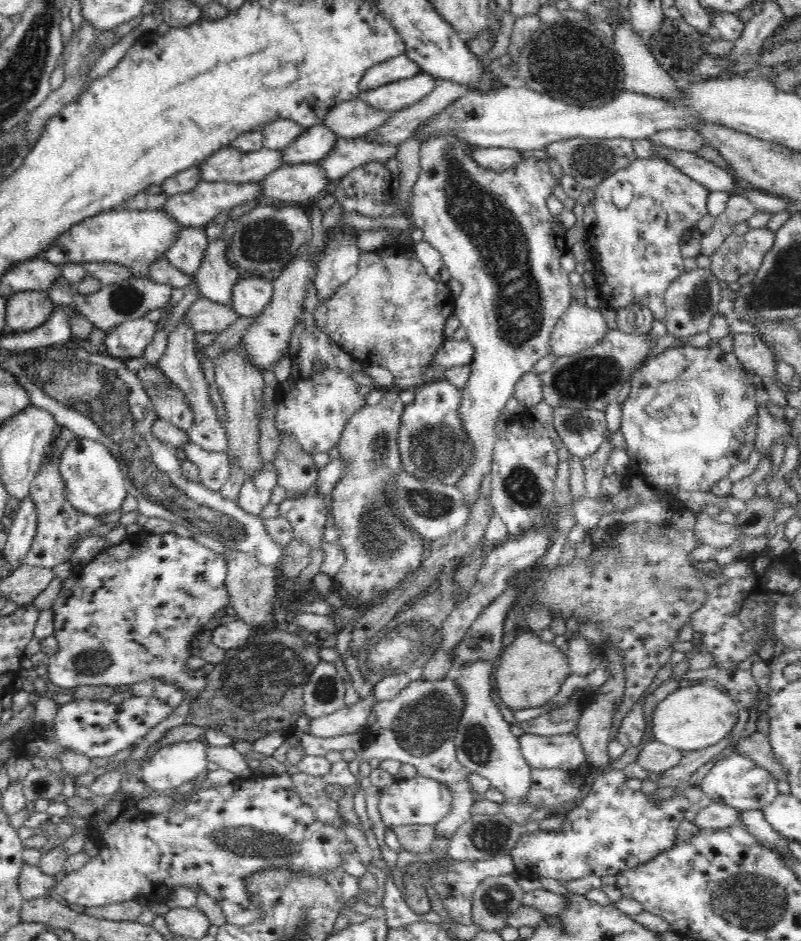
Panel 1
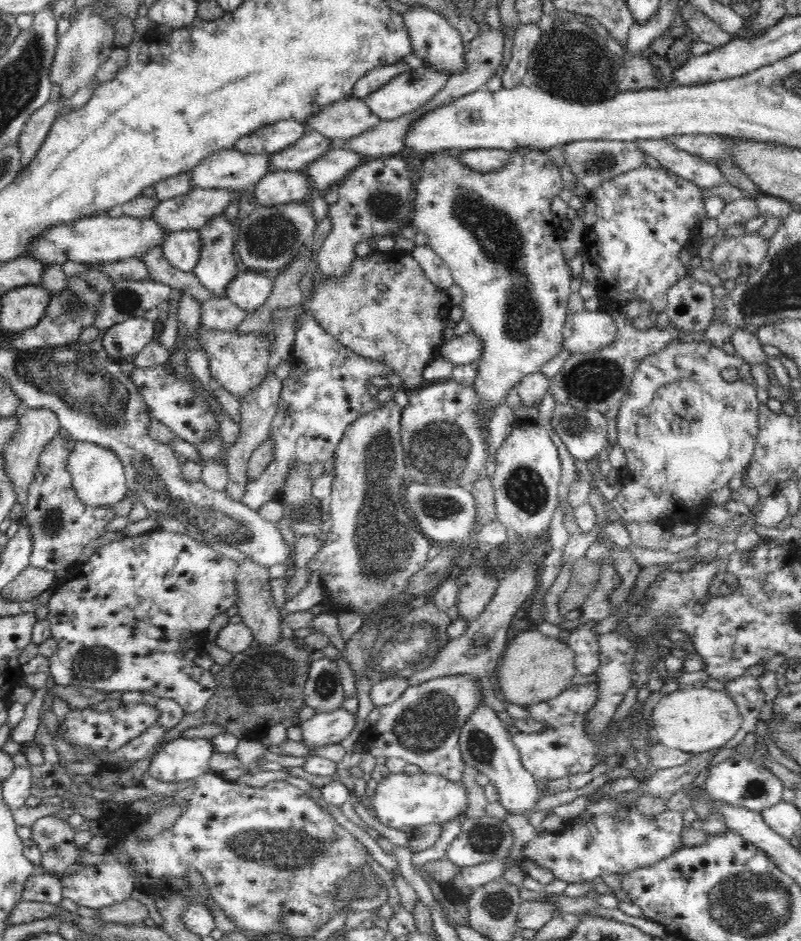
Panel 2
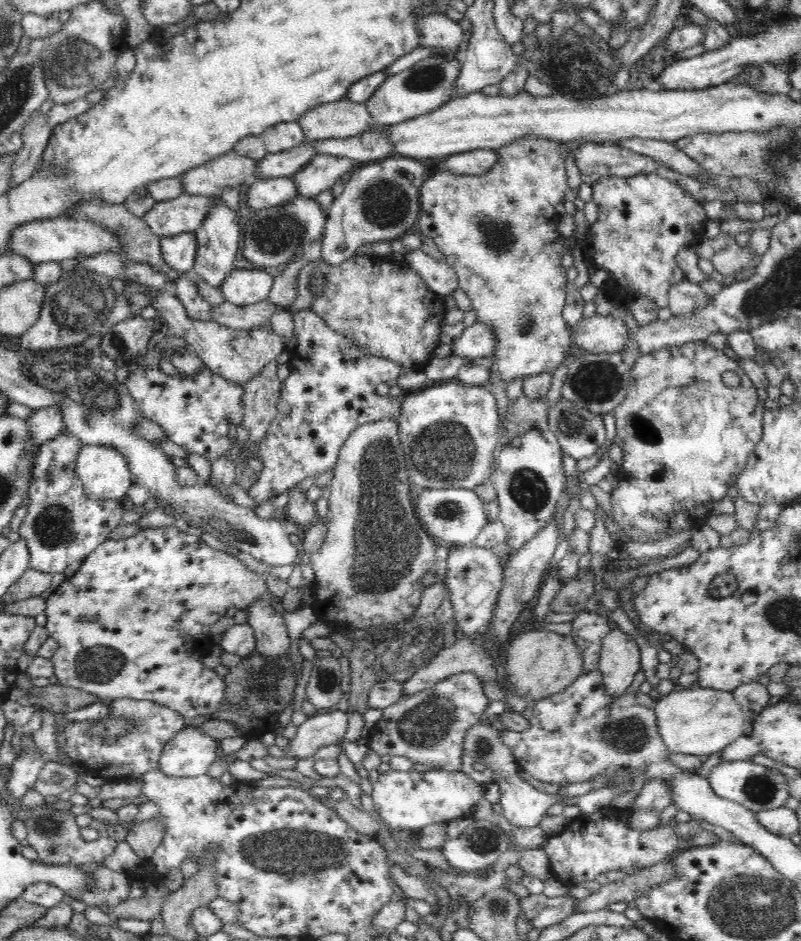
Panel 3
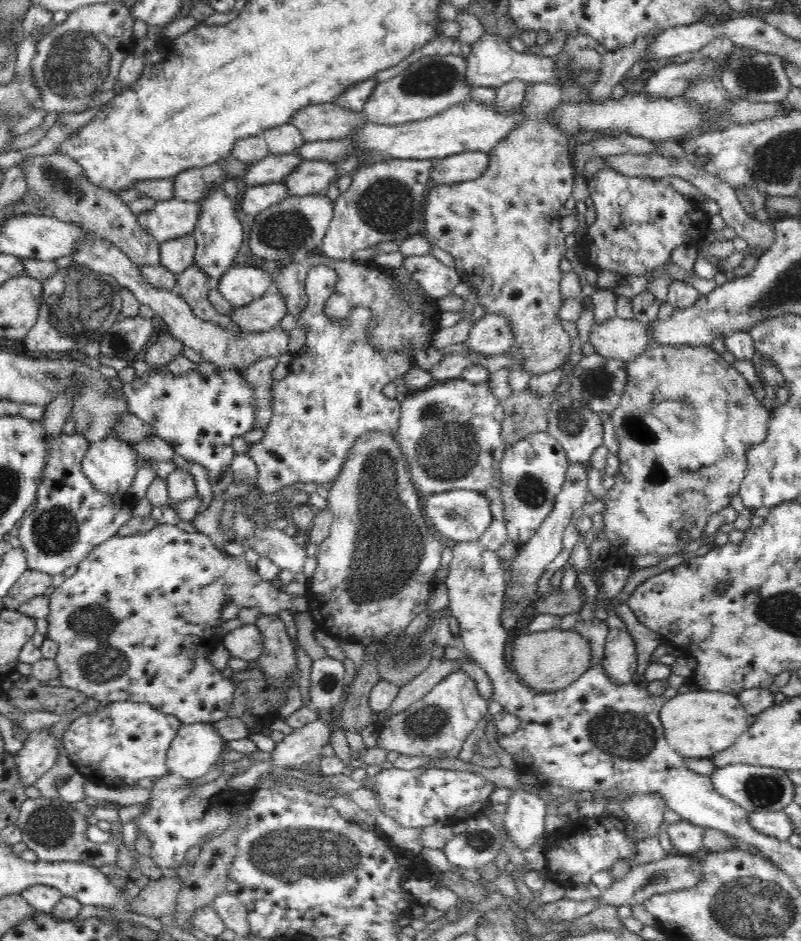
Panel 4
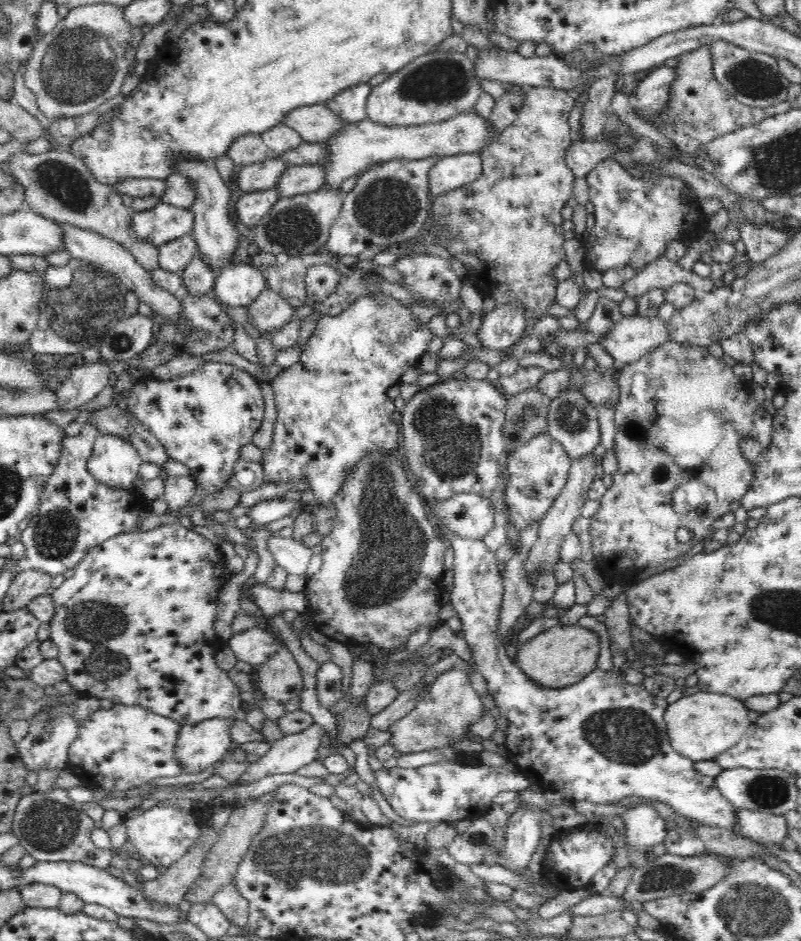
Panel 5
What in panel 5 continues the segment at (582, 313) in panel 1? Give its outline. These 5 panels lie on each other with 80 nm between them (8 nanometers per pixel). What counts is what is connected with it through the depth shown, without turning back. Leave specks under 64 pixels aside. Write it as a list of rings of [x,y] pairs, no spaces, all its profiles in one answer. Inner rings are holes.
[[[624,317],[600,338],[600,344],[611,354],[616,370],[641,360],[645,354],[668,342],[668,325],[660,317]]]

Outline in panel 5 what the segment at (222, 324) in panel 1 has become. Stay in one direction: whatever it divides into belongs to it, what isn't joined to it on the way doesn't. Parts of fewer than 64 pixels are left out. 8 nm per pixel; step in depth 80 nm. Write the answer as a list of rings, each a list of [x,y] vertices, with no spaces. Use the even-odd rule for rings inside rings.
[[[266,288],[259,298],[249,306],[252,323],[260,334],[275,331],[292,320],[296,310],[272,288]]]

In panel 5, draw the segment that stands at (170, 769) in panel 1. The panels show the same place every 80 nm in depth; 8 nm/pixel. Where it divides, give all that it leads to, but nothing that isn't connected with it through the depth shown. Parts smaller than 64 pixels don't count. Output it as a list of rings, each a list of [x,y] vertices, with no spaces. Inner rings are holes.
[[[214,718],[202,720],[198,724],[185,724],[180,730],[175,749],[179,766],[185,768],[187,774],[197,774],[209,766],[218,766],[223,759],[229,757],[233,742],[231,738],[233,720],[234,718]]]

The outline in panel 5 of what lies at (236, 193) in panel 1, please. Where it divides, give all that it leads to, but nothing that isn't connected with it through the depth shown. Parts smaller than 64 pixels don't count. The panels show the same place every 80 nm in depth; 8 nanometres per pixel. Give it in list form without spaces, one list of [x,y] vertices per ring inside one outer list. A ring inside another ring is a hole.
[[[158,203],[148,213],[131,211],[134,232],[145,236],[156,247],[188,235],[193,231],[194,215],[191,208],[178,208],[172,204]]]

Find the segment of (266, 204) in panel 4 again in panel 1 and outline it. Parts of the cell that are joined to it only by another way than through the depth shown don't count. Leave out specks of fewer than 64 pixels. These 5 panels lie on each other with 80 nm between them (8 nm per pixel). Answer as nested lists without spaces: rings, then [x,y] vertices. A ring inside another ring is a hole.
[[[306,162],[306,164],[282,165],[274,169],[268,176],[261,180],[261,193],[259,199],[270,203],[272,200],[284,200],[284,202],[300,201],[308,205],[322,197],[326,192],[332,190],[335,185],[332,180],[324,174],[323,168],[317,162]]]

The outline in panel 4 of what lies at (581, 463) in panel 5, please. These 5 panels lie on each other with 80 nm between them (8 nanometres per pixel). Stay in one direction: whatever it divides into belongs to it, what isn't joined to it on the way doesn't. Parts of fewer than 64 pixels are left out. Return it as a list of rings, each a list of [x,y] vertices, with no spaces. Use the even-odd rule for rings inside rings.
[[[571,463],[567,468],[565,482],[561,491],[555,498],[552,512],[540,525],[540,528],[521,547],[516,557],[514,557],[507,567],[507,590],[504,598],[504,608],[502,608],[502,627],[506,630],[512,629],[523,612],[527,612],[536,596],[538,580],[548,564],[560,554],[563,549],[563,536],[568,528],[568,524],[573,522],[580,513],[582,506],[586,503],[588,496],[588,467],[586,463]]]

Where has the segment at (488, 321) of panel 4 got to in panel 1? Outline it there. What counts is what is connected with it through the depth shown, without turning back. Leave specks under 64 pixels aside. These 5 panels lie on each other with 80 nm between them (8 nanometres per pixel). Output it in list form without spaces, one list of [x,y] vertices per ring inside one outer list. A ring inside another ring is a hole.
[[[446,338],[434,355],[428,368],[434,368],[437,372],[444,373],[454,366],[470,365],[474,359],[474,347],[468,339]]]

